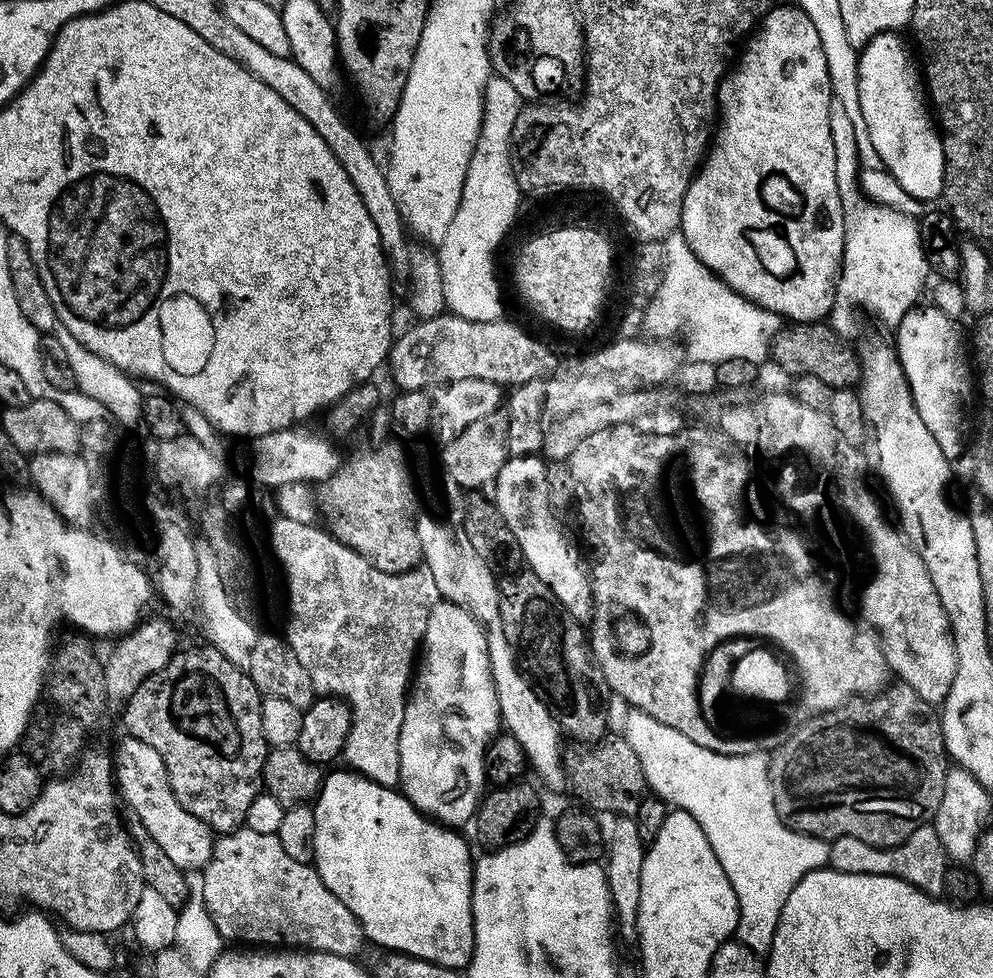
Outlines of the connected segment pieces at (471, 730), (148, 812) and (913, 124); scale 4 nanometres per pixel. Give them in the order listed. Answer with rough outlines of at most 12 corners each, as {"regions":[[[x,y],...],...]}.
{"regions":[[[436,601],[398,738],[400,783],[460,826],[501,731],[484,628]],[[154,746],[114,751],[119,795],[181,870],[203,869],[214,833],[182,810]],[[903,35],[859,49],[870,142],[906,193],[944,190],[944,151]]]}

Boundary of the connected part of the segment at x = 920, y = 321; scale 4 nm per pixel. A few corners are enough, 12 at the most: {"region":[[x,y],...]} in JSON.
{"region":[[913,307],[894,347],[949,462],[969,451],[970,348],[953,317]]}

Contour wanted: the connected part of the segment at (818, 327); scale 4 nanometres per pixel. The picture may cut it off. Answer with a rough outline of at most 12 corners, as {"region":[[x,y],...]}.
{"region":[[792,322],[771,363],[855,389],[860,353],[828,322]]}

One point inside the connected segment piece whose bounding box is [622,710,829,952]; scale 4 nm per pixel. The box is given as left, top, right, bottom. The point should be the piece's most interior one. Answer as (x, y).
(729, 796)

